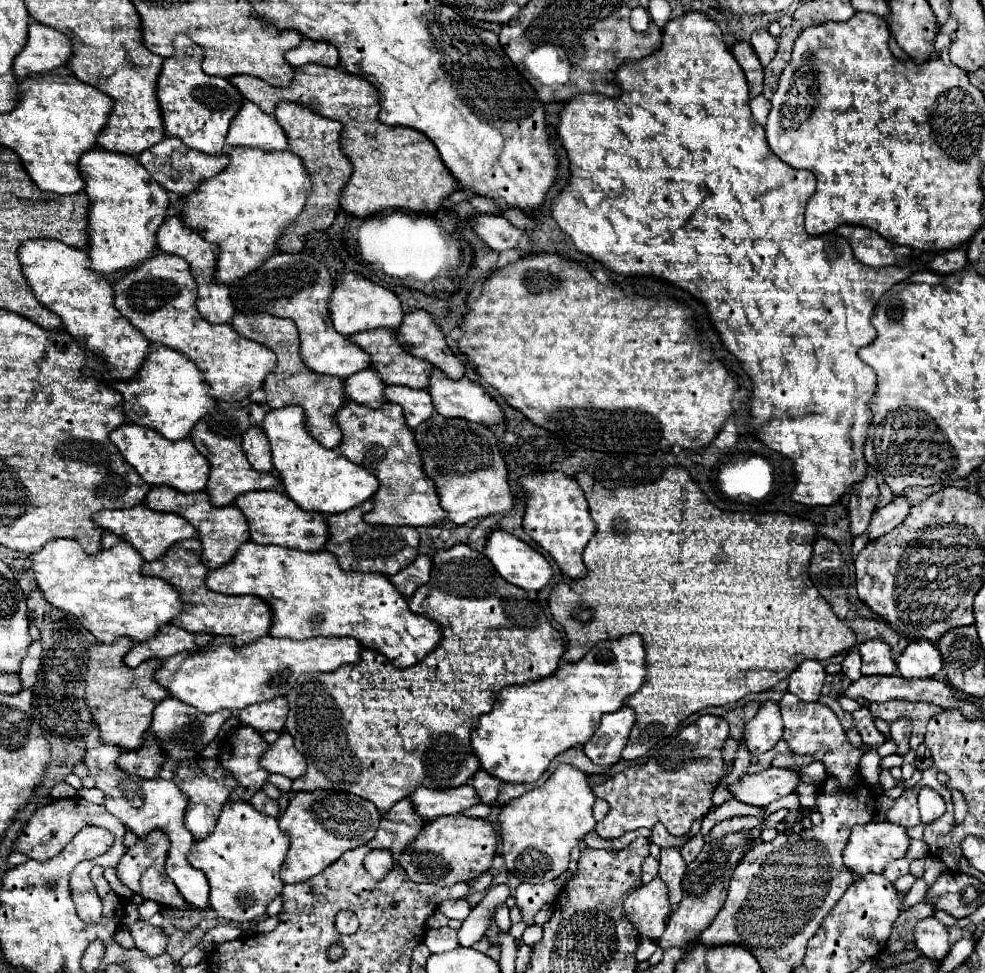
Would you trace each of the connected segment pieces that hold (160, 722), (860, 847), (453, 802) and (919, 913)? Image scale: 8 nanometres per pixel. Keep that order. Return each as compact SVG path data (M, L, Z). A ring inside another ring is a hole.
M163 699L157 703L153 711L153 721L149 731L159 741L161 751L175 761L201 757L201 751L215 739L221 725L231 717L231 711L217 711L213 715L205 715L201 711L193 711L193 707L185 707L185 703L177 703L177 699Z
M871 821L867 825L855 825L851 829L851 837L849 837L849 843L843 851L843 863L845 867L855 873L855 875L865 875L865 873L883 873L885 865L889 861L895 861L895 859L901 859L905 857L905 851L909 847L909 837L905 833L903 827L897 827L893 823L877 823L877 821Z
M461 785L455 789L441 789L441 791L417 787L409 795L409 799L411 799L417 815L421 815L421 819L425 819L425 821L437 819L439 815L455 815L455 813L461 813L463 809L479 803L473 787L469 787L469 785Z
M917 903L915 907L911 907L909 911L901 913L897 917L897 921L893 923L893 931L891 931L891 937L889 937L889 943L887 943L887 949L889 953L899 953L905 949L905 945L909 941L913 941L913 927L919 919L925 919L933 915L933 911L929 911L929 907L925 907L925 903Z

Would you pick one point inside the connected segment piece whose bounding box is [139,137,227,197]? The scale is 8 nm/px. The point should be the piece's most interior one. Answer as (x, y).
(178, 169)

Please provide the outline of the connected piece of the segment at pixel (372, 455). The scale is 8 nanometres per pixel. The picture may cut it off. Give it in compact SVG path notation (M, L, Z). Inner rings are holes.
M345 401L341 405L341 411L335 413L337 427L341 429L341 443L339 451L349 461L363 465L369 473L373 473L379 481L379 489L373 495L373 509L363 515L365 523L371 525L393 525L393 527L427 527L427 525L439 525L445 521L445 511L441 511L441 505L437 503L437 491L433 491L433 483L421 475L421 455L417 455L417 443L413 443L413 431L405 427L401 407L393 407L393 403L385 403L377 409L361 407L359 403Z

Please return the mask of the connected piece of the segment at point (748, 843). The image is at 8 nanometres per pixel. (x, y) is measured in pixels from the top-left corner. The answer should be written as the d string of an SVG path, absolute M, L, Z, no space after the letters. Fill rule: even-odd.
M757 827L749 829L749 831L741 829L737 833L725 835L723 839L715 839L715 841L703 845L697 859L687 865L687 871L683 875L683 899L681 899L677 911L669 917L667 929L665 929L663 937L659 939L661 949L685 947L691 939L695 939L709 927L709 923L717 917L717 913L721 911L721 907L727 899L727 887L729 887L735 867L739 865L743 855L753 847L753 843L759 839L759 835L761 835L761 831Z

